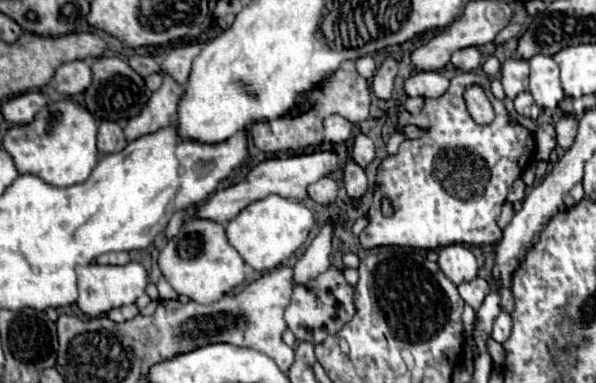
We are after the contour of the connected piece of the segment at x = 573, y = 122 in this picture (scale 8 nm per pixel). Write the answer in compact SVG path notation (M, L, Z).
M563 115L555 127L557 127L557 143L563 147L563 149L569 149L575 141L575 135L577 135L577 125L579 121L573 117L573 115Z

